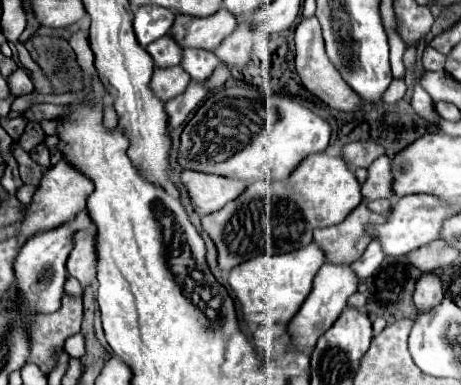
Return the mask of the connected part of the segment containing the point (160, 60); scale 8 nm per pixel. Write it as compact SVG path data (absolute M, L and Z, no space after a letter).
M170 35L150 43L146 51L154 57L156 67L172 67L182 63L182 47Z

